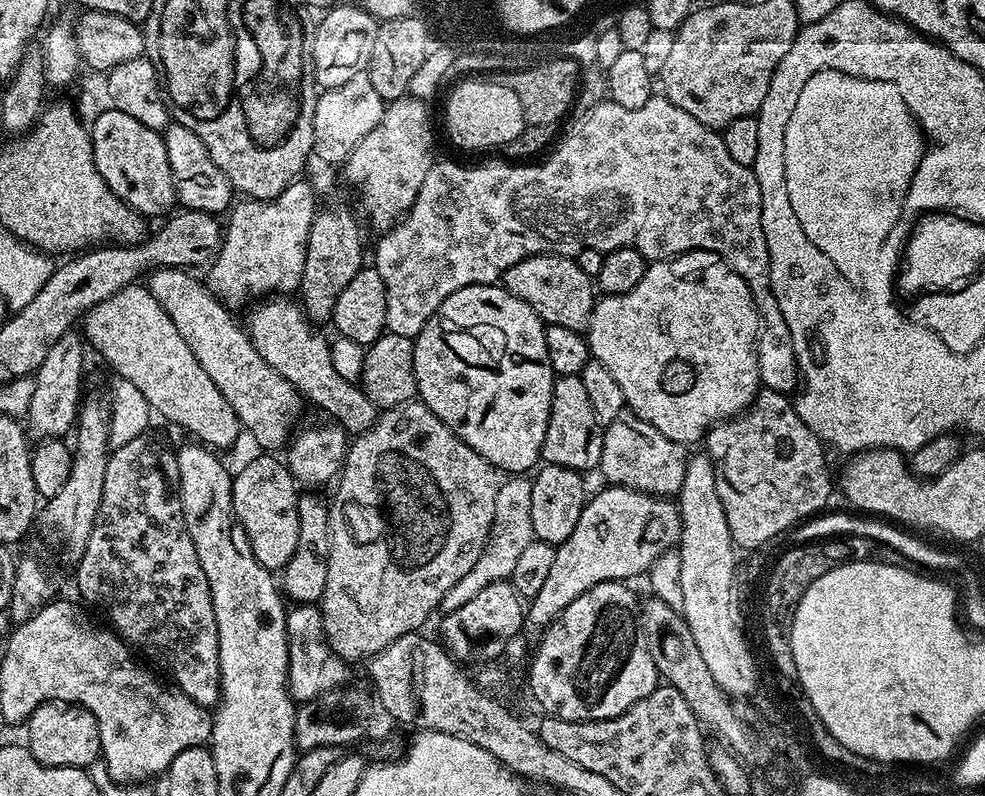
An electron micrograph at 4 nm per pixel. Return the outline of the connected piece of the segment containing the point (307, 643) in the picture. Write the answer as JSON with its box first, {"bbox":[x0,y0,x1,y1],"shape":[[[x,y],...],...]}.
{"bbox":[287,604,349,702],"shape":[[[296,604],[287,609],[288,621],[288,693],[293,700],[303,702],[316,700],[336,688],[349,683],[349,665],[341,656],[334,654],[324,637],[322,614],[316,604]]]}

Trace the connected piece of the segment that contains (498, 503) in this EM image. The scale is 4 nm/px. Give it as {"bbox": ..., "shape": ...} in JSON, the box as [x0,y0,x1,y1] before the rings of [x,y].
{"bbox":[439,474,534,614],"shape":[[[524,474],[509,475],[501,483],[498,494],[494,498],[492,529],[488,532],[488,541],[484,544],[482,554],[478,554],[478,562],[474,562],[474,566],[470,566],[470,570],[462,574],[462,578],[458,578],[454,586],[450,586],[450,590],[446,590],[439,607],[441,613],[447,614],[458,610],[458,606],[466,606],[466,602],[470,602],[474,594],[486,590],[486,586],[511,577],[519,556],[524,553],[526,546],[530,546],[534,538],[534,525],[530,523],[531,489],[532,481]]]}

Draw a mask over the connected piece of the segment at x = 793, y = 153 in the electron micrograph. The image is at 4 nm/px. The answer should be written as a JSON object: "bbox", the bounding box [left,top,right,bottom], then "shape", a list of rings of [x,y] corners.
{"bbox":[782,68,926,262],"shape":[[[823,68],[818,74],[814,74],[810,82],[802,86],[802,94],[798,94],[798,102],[794,105],[794,114],[790,117],[790,123],[786,125],[786,178],[782,181],[786,194],[790,194],[790,206],[798,222],[806,230],[806,238],[810,238],[810,242],[814,242],[831,262],[836,260],[836,252],[844,252],[844,248],[880,248],[880,240],[885,240],[886,234],[891,232],[905,215],[904,199],[907,196],[907,189],[914,180],[914,172],[922,162],[925,151],[926,137],[912,117],[912,111],[906,106],[902,94],[898,94],[893,84],[851,76],[833,68]]]}

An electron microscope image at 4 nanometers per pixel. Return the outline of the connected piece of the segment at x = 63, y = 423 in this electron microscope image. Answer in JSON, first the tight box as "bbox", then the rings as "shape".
{"bbox":[26,331,86,441],"shape":[[[68,331],[50,346],[50,354],[34,373],[34,394],[31,395],[26,415],[26,428],[37,441],[49,438],[64,438],[73,431],[76,417],[80,414],[82,395],[80,383],[84,380],[84,352],[86,344],[75,331]]]}

